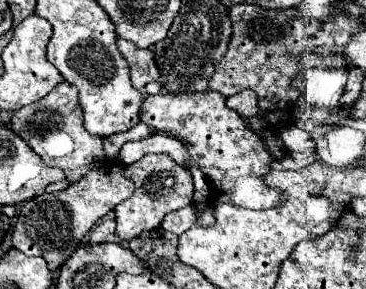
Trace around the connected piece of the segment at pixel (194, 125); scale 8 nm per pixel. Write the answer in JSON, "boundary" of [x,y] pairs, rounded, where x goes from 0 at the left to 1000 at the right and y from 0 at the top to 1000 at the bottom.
{"boundary":[[[437,304],[432,325],[399,332],[383,374],[383,415],[421,450],[475,471],[514,526],[519,574],[552,588],[579,657],[585,706],[634,706],[678,727],[732,727],[749,706],[776,706],[781,678],[760,651],[721,637],[721,609],[738,595],[749,540],[721,512],[721,491],[699,457],[667,429],[667,408],[617,367],[617,332],[601,318],[497,318],[470,325]]]}

